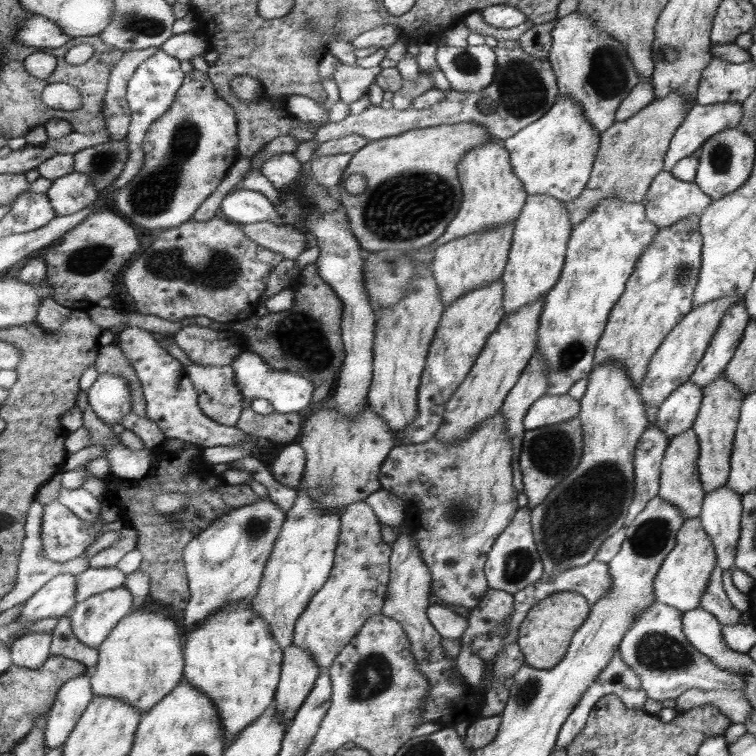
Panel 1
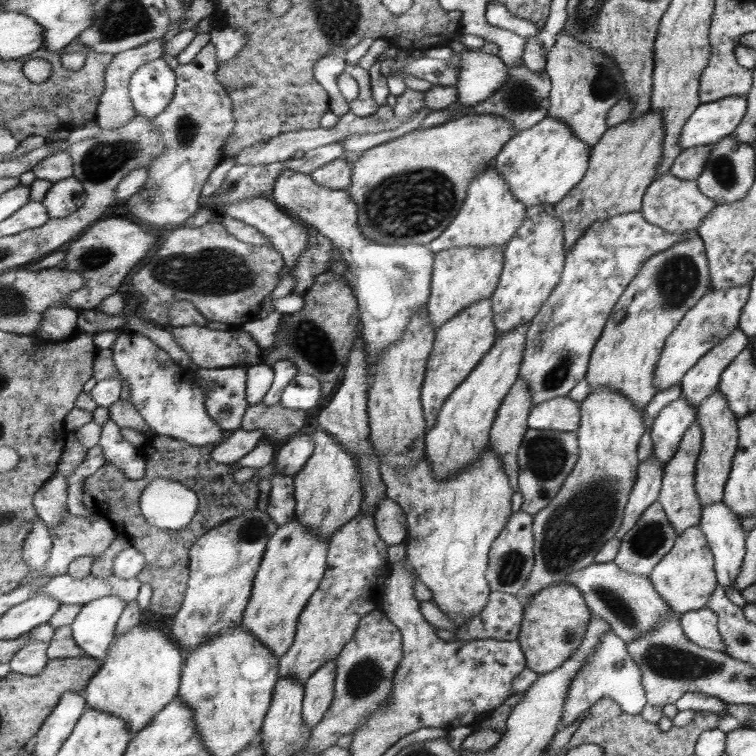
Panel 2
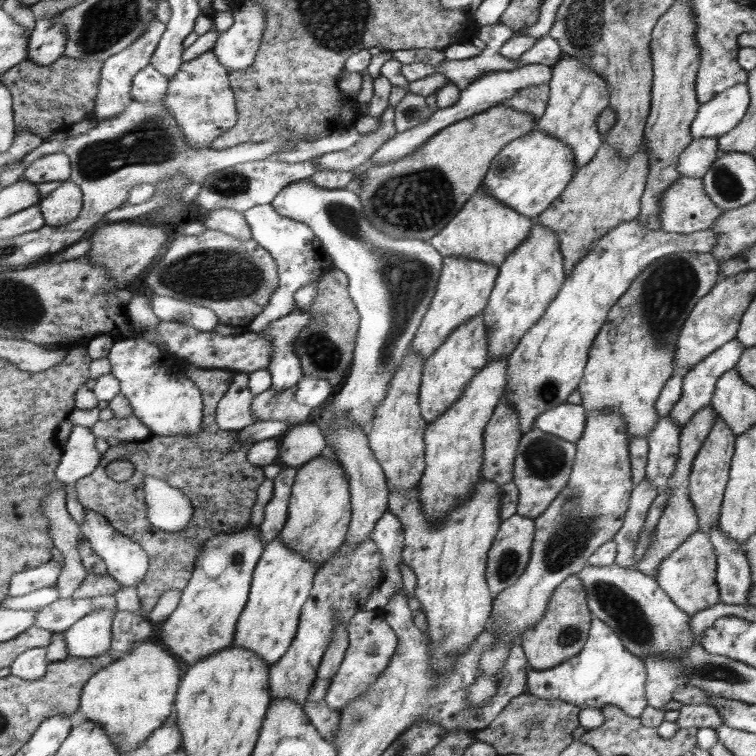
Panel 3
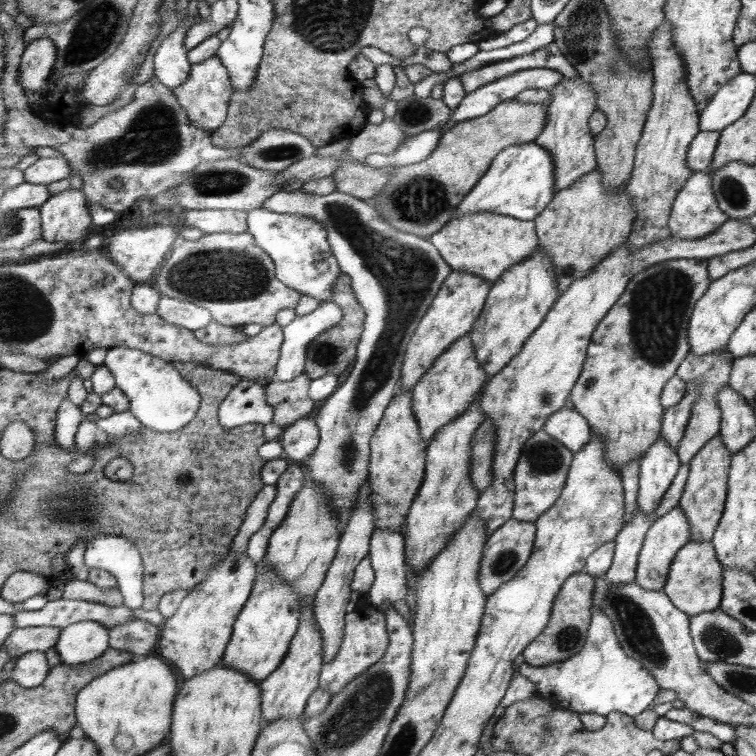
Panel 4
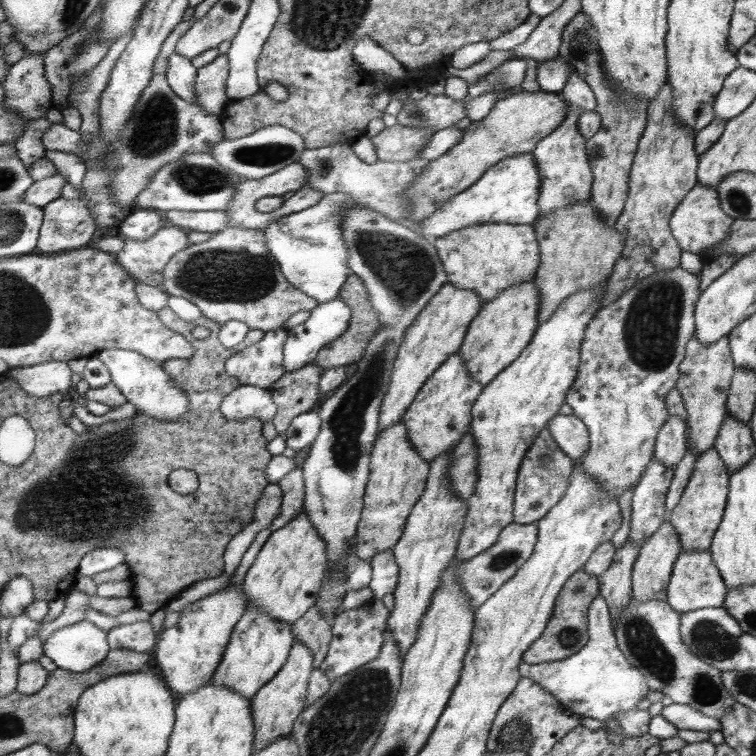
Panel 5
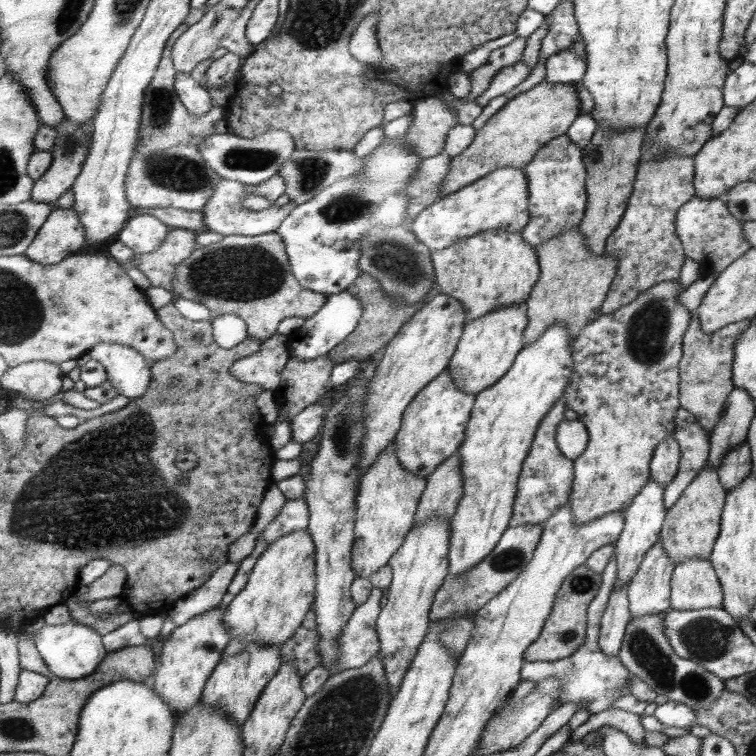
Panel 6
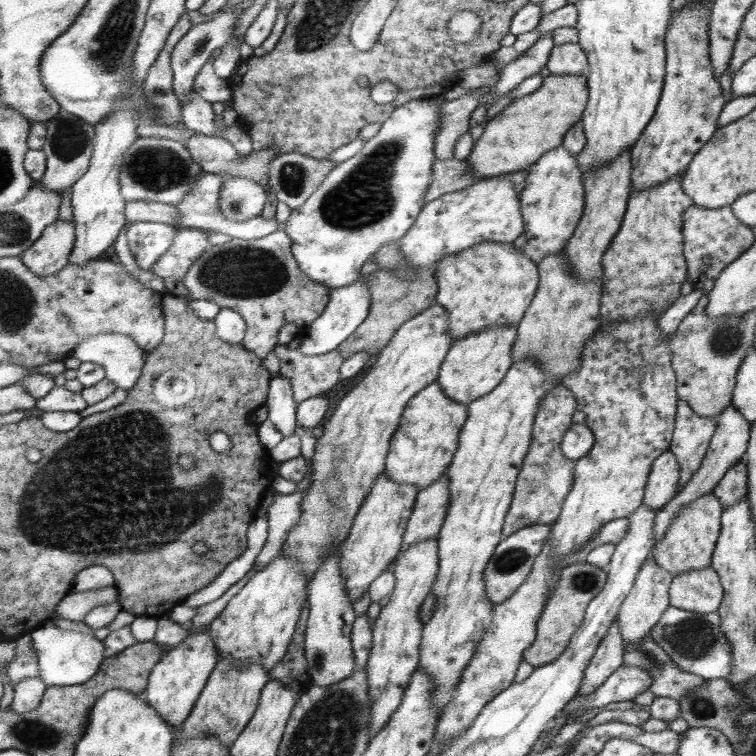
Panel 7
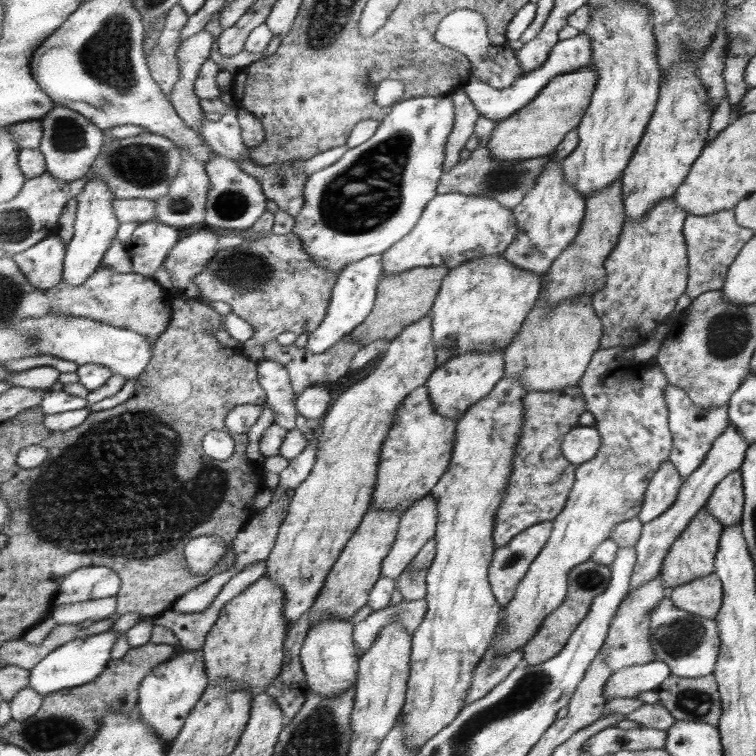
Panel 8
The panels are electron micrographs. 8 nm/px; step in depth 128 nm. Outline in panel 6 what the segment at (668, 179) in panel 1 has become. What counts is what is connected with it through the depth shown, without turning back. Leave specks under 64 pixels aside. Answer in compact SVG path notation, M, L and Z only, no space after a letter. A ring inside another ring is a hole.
M691 197L675 213L675 234L682 246L684 257L687 257L710 274L721 273L730 262L737 260L750 246L743 238L741 222L727 212L723 198Z

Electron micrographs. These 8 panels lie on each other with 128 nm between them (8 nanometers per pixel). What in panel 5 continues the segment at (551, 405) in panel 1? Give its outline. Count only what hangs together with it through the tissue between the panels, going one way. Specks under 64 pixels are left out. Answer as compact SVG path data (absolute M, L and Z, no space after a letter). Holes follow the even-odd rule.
M574 412L570 415L558 414L548 424L561 449L579 462L588 450L588 427Z

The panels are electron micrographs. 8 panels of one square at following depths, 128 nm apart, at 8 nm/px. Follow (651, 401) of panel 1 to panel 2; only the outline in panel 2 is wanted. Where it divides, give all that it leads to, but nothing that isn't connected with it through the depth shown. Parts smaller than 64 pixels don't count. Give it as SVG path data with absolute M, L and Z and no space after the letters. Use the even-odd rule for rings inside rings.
M733 286L713 290L713 292L707 291L682 316L671 334L665 338L665 344L661 347L661 353L659 353L657 364L655 364L653 386L657 392L667 390L673 384L680 384L683 374L697 362L697 359L738 326L738 316L741 314L748 294L749 286Z

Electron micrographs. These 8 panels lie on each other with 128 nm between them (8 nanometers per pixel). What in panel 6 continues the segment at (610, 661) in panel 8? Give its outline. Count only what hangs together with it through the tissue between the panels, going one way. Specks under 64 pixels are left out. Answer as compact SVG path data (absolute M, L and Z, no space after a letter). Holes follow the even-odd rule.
M658 540L645 552L640 568L626 585L629 611L633 618L669 610L670 578L674 564Z

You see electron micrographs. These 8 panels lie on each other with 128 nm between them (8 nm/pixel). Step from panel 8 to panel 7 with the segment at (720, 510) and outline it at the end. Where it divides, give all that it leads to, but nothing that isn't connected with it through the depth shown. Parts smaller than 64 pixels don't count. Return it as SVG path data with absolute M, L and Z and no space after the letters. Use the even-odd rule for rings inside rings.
M743 458L729 467L712 489L712 494L718 498L722 508L736 504L747 492L747 471Z

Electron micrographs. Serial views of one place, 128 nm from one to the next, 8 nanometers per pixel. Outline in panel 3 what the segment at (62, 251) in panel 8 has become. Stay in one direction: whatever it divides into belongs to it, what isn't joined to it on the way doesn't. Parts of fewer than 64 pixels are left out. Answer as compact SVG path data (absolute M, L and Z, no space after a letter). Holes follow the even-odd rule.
M71 180L55 189L39 203L45 215L45 224L53 227L68 225L81 216L84 209L84 191Z

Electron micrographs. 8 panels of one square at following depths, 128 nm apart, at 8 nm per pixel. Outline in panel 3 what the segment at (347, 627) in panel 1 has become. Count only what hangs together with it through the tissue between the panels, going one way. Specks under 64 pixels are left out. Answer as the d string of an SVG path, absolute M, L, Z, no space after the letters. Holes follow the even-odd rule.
M371 534L371 538L367 538L359 546L352 546L346 540L340 550L319 569L311 596L302 611L295 640L285 656L270 666L272 699L293 698L301 705L305 704L317 682L322 658L333 642L333 632L338 628L336 623L341 622L347 628L358 613L366 611L373 590L381 586L384 577L381 569L383 560L382 551Z

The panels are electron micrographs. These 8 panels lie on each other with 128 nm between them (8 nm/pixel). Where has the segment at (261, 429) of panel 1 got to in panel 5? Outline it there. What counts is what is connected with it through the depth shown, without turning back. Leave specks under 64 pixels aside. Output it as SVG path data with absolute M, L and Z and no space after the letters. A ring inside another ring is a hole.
M310 363L301 370L285 372L275 385L271 385L269 389L278 406L273 423L279 434L286 432L297 415L317 406L321 377L323 368Z

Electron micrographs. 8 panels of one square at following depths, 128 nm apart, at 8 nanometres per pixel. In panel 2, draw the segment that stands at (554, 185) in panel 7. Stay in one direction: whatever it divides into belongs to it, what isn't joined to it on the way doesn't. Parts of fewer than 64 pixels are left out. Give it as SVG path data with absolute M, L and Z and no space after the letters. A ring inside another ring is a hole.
M561 32L548 53L546 72L552 79L549 115L563 119L582 142L592 147L608 130L608 110L625 95L625 81L617 64L601 49Z

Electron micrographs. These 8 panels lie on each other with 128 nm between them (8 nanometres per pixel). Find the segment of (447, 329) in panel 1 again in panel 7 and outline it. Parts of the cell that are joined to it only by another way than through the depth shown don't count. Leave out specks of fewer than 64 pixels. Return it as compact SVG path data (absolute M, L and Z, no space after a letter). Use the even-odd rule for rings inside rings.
M439 381L416 394L405 409L400 428L393 435L385 474L401 484L413 484L424 490L448 472L460 445L460 434L468 421L469 405L453 400Z

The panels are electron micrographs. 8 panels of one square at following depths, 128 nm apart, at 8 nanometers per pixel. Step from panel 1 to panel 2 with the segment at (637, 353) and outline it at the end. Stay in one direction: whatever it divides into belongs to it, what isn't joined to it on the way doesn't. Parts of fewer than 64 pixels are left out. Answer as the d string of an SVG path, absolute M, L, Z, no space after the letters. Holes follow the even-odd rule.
M687 229L687 231L677 233L680 233L683 239L677 241L672 247L645 259L645 266L640 266L641 274L637 274L637 278L629 281L629 290L625 290L625 294L621 293L621 302L617 302L617 310L613 310L613 318L609 318L609 326L604 326L588 360L588 372L585 380L589 391L603 385L615 387L641 411L657 392L653 386L653 371L659 353L661 353L661 347L665 344L665 338L671 334L682 316L709 290L703 241L699 238L696 229Z

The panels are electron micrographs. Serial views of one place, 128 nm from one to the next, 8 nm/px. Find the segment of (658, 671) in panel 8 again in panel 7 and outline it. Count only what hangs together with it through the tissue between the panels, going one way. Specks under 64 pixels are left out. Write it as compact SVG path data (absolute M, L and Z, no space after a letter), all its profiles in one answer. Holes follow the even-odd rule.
M621 664L596 689L593 689L593 692L585 697L575 697L563 711L573 714L583 708L589 710L605 706L610 702L632 700L634 696L649 688L650 684L651 678L647 676L647 672L643 672L637 666Z

